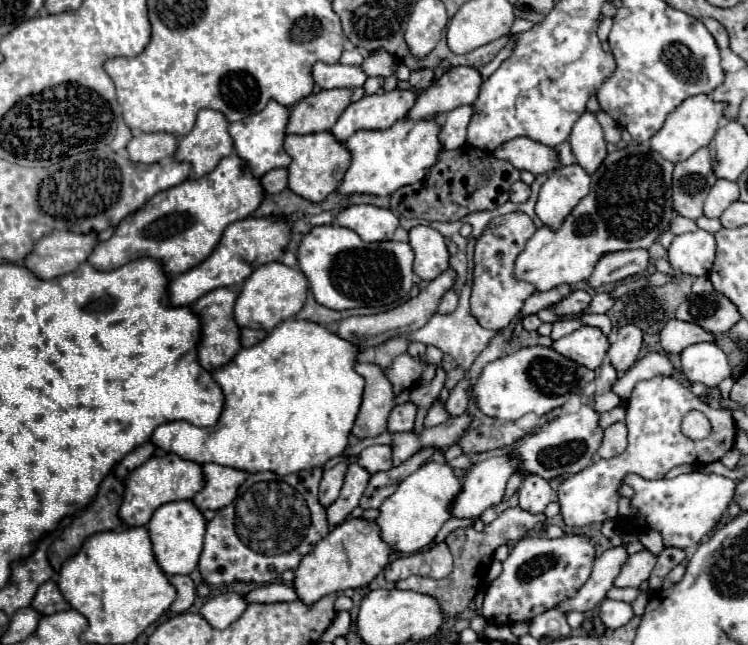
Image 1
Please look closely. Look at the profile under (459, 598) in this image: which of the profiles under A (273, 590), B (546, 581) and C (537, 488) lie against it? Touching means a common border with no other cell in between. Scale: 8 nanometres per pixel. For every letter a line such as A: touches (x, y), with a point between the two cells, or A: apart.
A: apart
B: touches (518, 540)
C: touches (528, 510)

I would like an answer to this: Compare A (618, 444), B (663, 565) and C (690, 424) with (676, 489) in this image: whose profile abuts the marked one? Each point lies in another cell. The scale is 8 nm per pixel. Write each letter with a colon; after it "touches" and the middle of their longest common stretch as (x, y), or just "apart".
A: apart
B: touches (677, 547)
C: apart

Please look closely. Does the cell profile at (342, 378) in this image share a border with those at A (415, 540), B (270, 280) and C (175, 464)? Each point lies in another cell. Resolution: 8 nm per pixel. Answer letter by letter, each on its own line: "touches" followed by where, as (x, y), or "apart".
A: apart
B: touches (281, 322)
C: touches (185, 458)

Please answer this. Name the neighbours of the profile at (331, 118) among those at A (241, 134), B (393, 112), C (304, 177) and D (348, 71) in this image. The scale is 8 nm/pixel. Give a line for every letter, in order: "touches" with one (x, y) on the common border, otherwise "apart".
A: touches (288, 121)
B: touches (340, 115)
C: touches (308, 132)
D: touches (338, 87)

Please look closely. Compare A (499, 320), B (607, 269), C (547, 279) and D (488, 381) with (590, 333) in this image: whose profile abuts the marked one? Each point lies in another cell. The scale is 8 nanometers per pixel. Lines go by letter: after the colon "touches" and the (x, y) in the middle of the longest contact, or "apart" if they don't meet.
A: apart
B: apart
C: apart
D: touches (572, 359)

